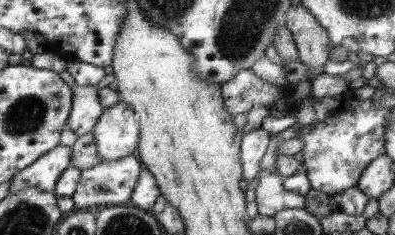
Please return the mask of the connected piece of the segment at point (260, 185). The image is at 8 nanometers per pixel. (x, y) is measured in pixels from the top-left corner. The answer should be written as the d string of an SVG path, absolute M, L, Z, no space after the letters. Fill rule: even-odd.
M261 170L258 175L252 198L257 202L259 214L274 217L283 209L304 209L304 196L285 189L284 177L277 170Z

